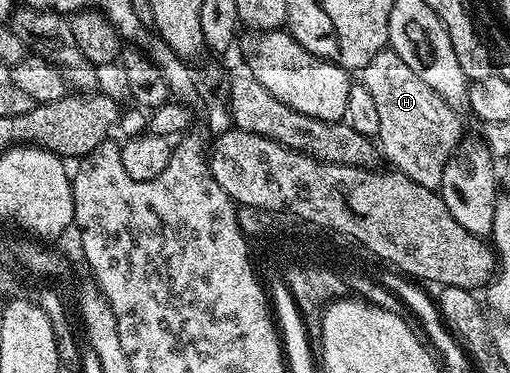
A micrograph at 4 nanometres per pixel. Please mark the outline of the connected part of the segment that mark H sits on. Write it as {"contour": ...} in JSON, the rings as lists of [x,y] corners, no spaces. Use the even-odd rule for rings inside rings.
{"contour":[[[388,47],[360,70],[359,81],[371,91],[379,110],[377,137],[384,160],[389,160],[396,172],[419,183],[419,187],[440,190],[443,167],[447,167],[463,137],[458,110],[431,91],[431,87]]]}

